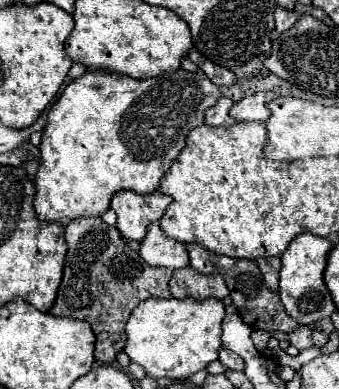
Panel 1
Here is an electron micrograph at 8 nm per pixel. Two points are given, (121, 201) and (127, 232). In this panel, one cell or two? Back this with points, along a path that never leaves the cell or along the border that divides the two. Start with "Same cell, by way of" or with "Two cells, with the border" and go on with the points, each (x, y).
Same cell, by way of (124, 217)

